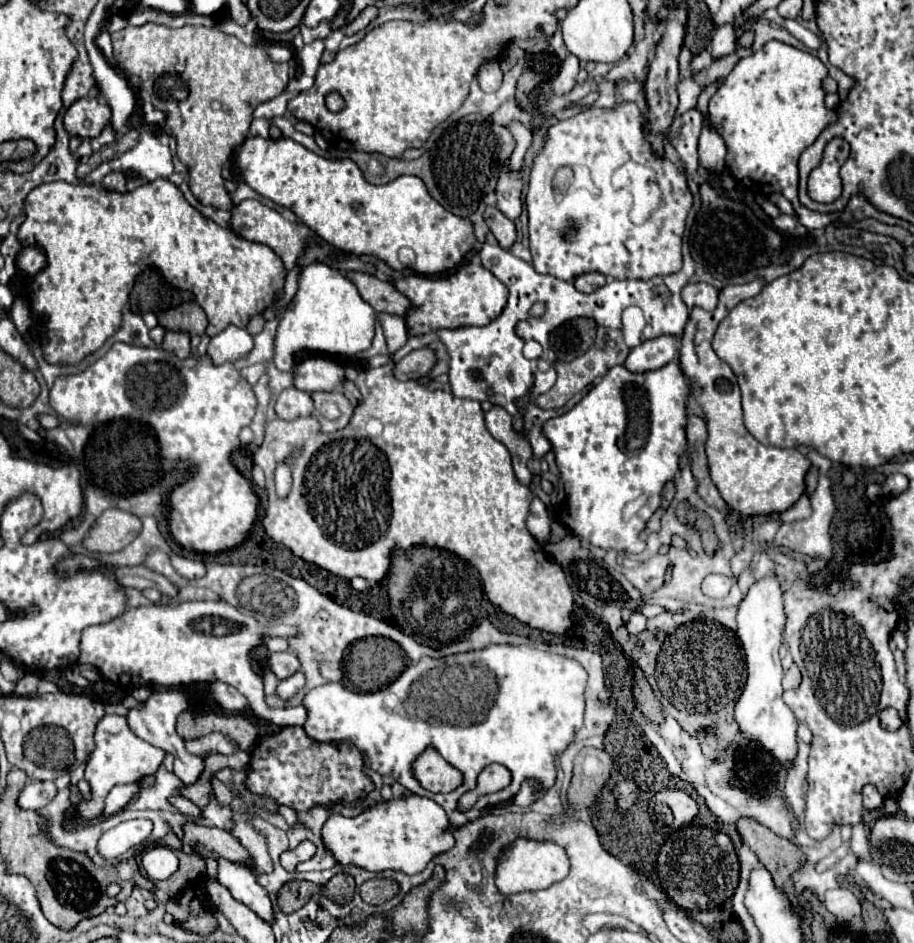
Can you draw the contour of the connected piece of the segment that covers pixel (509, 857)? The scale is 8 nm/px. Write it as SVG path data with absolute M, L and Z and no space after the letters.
M517 839L511 843L511 847L501 855L499 865L497 865L497 875L495 883L501 893L511 895L519 891L535 891L535 889L545 889L551 883L557 883L563 879L569 871L569 859L563 847L551 843L551 841L527 841L527 839Z

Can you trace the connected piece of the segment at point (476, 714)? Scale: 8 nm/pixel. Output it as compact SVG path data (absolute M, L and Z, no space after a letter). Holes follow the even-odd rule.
M503 643L503 645L487 645L483 649L477 649L477 651L465 651L465 653L457 653L457 655L449 655L449 657L441 657L441 659L433 659L433 657L423 657L419 663L411 663L395 681L391 681L385 689L379 689L375 693L353 693L349 689L345 689L341 683L327 683L327 685L321 685L321 687L315 687L311 693L305 695L303 699L303 705L307 707L307 723L303 725L303 729L307 731L307 735L319 743L323 741L329 741L329 743L345 743L345 745L351 745L355 749L359 749L363 753L363 759L365 759L365 765L379 771L381 775L389 775L393 777L395 781L399 781L405 789L409 789L411 793L415 795L423 795L423 797L429 797L429 799L435 799L449 815L449 823L453 829L461 829L463 825L467 825L469 821L477 819L489 805L499 805L499 803L505 803L509 799L513 799L517 795L517 791L521 789L521 783L527 781L527 779L533 779L537 781L537 787L539 789L545 789L549 791L553 785L555 785L555 779L557 779L557 755L561 755L569 745L571 741L575 739L575 733L579 729L579 725L583 725L583 715L585 715L585 685L587 685L587 671L583 669L583 665L575 659L569 659L569 657L563 657L563 655L557 655L557 653L549 653L549 651L539 651L535 647L527 647L527 645L509 645L509 643ZM429 747L437 747L437 751L449 761L449 765L453 765L457 771L461 771L463 775L463 785L459 785L453 793L431 793L427 789L423 789L417 779L411 775L411 763ZM491 763L499 763L499 765L505 765L511 773L511 785L497 791L497 793L489 793L489 795L483 795L475 807L467 813L461 813L455 809L455 803L457 799L469 791L469 789L475 789L477 785L477 777L479 773L491 765Z

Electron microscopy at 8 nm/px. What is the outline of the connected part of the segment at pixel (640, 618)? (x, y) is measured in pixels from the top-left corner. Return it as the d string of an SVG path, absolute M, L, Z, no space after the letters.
M633 613L633 615L629 617L629 621L627 621L627 631L629 631L631 635L637 635L637 633L645 631L646 627L647 617L639 613Z

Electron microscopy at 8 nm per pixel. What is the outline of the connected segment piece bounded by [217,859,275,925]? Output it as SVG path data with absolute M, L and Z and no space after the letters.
M219 859L217 881L223 887L227 887L237 901L255 911L259 919L263 919L269 925L275 923L275 911L269 893L257 883L255 875L247 867L239 867L237 863L231 863L227 859Z

